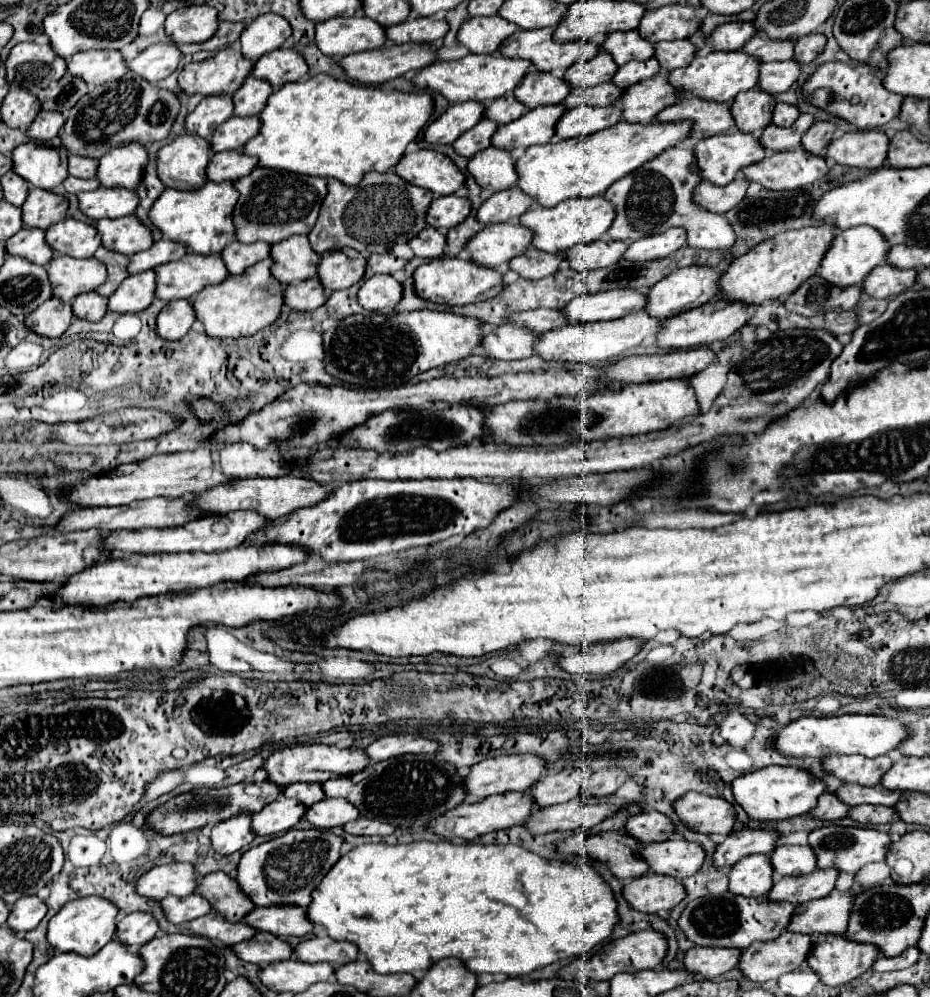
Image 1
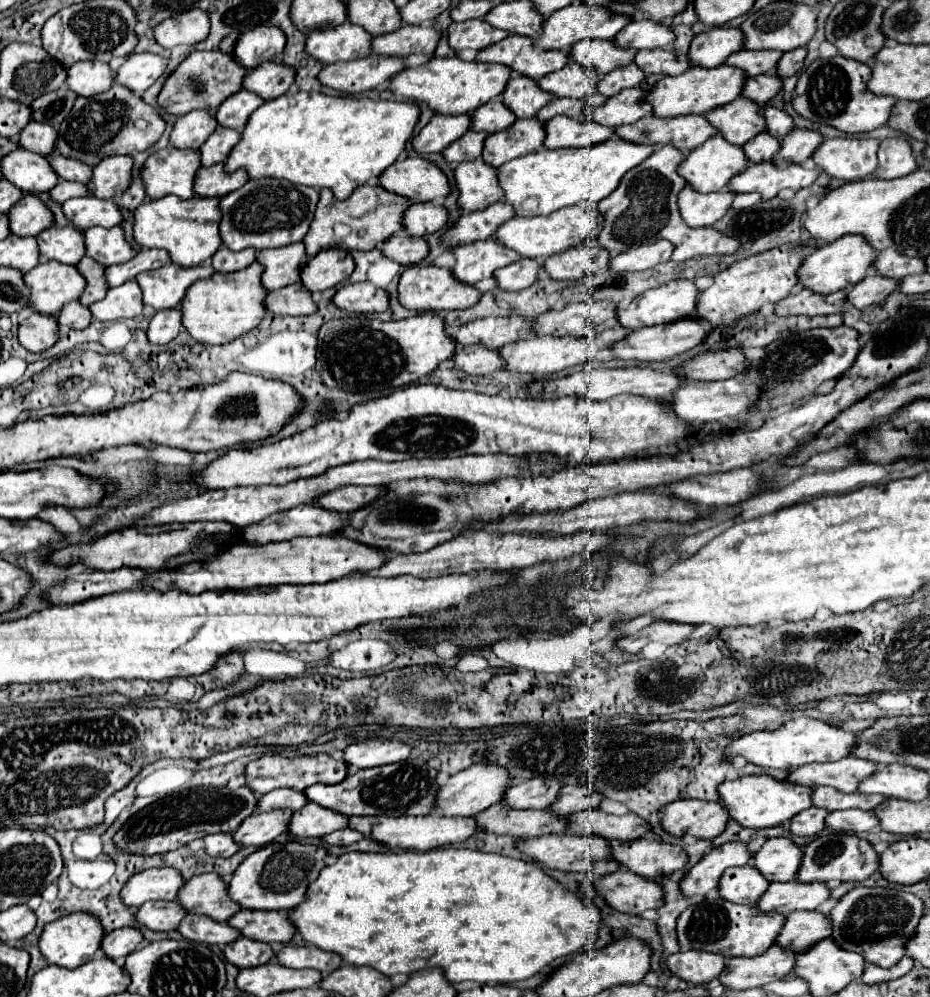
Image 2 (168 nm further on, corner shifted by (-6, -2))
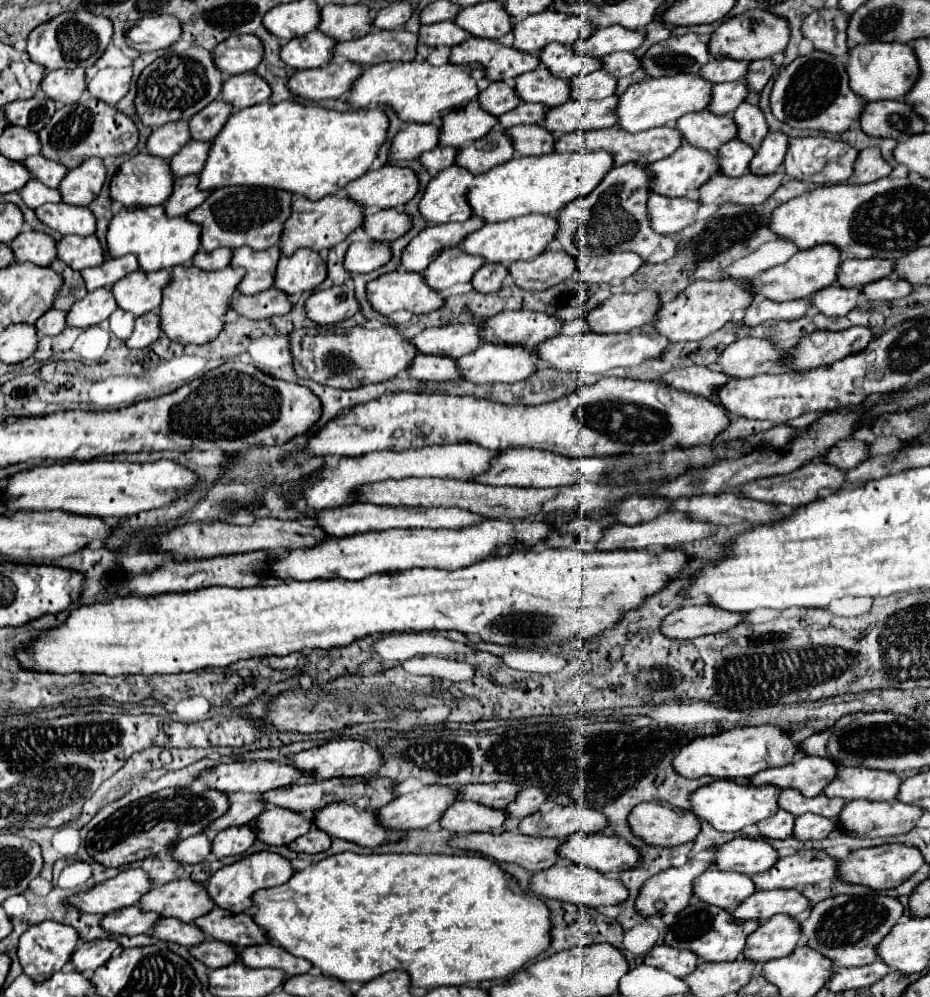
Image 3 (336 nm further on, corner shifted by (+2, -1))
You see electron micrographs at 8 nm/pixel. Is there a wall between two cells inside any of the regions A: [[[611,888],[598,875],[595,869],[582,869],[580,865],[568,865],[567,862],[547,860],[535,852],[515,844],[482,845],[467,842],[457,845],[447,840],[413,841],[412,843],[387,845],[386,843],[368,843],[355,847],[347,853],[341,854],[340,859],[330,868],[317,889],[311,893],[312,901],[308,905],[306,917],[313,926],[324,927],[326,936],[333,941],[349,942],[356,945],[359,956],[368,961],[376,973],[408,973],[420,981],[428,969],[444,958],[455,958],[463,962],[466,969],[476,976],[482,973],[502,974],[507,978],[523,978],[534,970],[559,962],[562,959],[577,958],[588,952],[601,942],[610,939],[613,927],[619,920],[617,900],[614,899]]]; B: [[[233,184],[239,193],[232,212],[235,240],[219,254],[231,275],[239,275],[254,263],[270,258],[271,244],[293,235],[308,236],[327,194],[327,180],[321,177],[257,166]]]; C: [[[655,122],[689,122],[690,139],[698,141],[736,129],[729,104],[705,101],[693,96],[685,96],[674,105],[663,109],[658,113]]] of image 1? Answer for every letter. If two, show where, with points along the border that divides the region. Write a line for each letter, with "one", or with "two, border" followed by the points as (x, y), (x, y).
A: one
B: two, border (235, 240), (240, 242), (263, 240), (270, 244)
C: one

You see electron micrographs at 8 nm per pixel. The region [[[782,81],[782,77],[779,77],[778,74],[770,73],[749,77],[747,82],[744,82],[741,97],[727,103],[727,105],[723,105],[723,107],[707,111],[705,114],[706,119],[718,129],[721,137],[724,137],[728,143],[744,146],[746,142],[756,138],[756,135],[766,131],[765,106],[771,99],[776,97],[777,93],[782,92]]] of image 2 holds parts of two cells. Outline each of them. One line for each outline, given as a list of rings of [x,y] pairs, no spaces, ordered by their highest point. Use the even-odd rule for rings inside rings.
[[[759,74],[749,77],[744,82],[743,94],[741,97],[751,99],[761,106],[767,106],[771,99],[774,99],[777,93],[782,92],[783,79],[778,74]]]
[[[744,97],[707,111],[705,116],[718,129],[721,137],[734,145],[744,146],[767,129],[765,106]]]

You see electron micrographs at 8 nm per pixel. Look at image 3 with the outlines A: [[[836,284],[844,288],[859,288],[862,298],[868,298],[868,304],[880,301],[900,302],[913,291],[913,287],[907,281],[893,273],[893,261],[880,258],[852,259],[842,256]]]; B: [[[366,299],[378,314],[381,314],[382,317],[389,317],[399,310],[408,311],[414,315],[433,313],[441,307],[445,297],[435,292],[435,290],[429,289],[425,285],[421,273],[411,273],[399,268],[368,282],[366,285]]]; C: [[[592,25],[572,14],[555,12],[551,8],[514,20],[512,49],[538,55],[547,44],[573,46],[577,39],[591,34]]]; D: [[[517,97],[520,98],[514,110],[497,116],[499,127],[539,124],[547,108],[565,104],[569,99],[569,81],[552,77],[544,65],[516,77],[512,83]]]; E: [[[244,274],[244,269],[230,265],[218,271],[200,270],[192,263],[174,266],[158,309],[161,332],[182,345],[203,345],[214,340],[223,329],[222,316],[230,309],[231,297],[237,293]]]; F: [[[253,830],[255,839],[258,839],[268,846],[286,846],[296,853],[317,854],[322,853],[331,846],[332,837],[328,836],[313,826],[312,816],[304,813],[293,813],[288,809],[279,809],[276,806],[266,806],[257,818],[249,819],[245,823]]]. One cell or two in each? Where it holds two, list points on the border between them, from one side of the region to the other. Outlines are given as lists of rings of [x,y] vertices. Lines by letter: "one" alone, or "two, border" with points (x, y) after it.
A: two, border (892, 273), (875, 280), (858, 287)
B: one
C: one
D: two, border (520, 101), (537, 102), (547, 107)
E: one
F: two, border (312, 824), (303, 834), (286, 844)

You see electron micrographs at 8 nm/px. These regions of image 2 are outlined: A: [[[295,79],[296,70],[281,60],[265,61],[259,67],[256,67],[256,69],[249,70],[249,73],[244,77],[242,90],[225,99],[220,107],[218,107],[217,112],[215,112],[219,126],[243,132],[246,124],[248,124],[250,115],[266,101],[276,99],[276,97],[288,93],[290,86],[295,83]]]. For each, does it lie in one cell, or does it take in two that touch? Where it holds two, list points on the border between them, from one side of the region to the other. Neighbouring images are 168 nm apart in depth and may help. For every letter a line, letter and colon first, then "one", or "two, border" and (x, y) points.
A: two, border (242, 88), (255, 92), (264, 102)

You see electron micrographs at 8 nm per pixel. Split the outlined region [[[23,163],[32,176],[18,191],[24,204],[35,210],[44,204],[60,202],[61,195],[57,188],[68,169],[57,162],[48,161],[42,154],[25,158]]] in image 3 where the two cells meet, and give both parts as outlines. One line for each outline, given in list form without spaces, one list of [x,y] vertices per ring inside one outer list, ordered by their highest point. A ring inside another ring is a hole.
[[[42,154],[30,156],[23,160],[25,169],[31,174],[32,179],[44,183],[48,188],[57,189],[61,179],[64,178],[68,169],[57,162],[48,161]]]
[[[30,179],[20,187],[18,194],[28,208],[35,210],[44,204],[61,201],[60,191],[58,189],[48,188],[44,183],[36,179]]]

